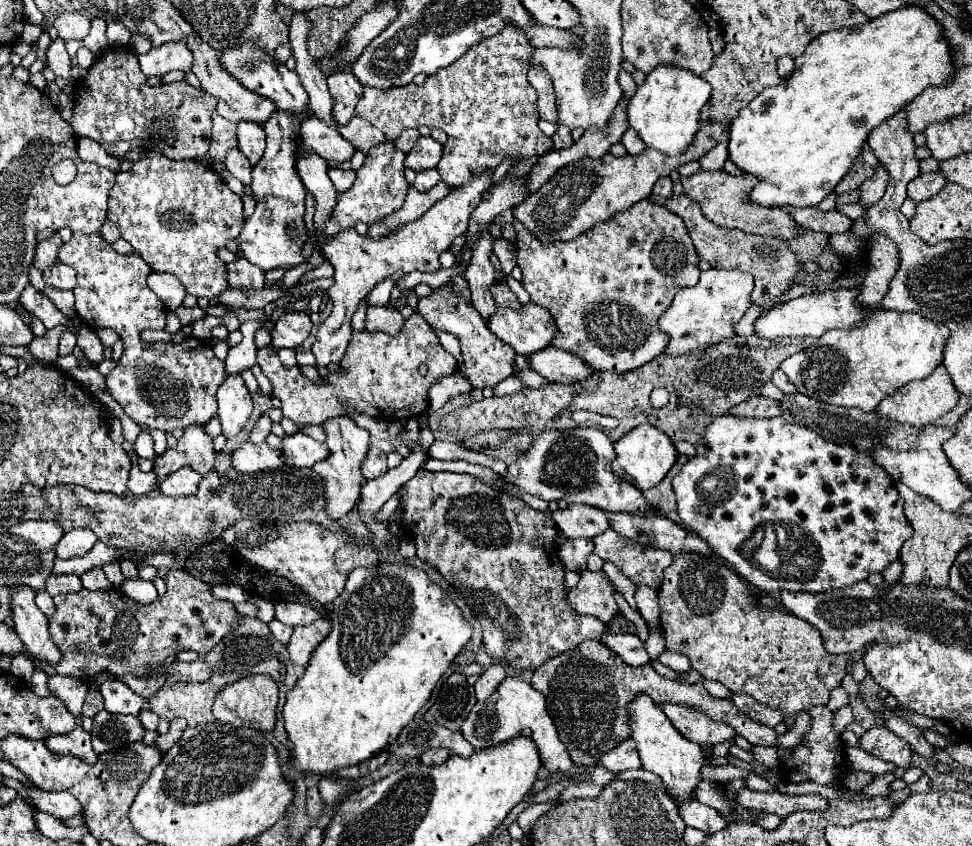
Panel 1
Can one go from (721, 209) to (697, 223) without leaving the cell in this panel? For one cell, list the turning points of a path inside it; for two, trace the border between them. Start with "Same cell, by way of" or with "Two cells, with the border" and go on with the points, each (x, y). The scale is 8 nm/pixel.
Two cells, with the border (684, 194), (696, 201), (702, 208), (703, 214), (714, 223), (720, 225), (720, 227), (740, 229), (740, 231), (756, 235), (770, 235)

